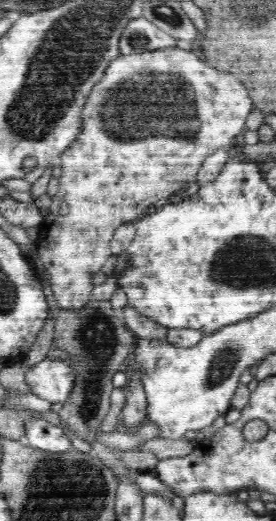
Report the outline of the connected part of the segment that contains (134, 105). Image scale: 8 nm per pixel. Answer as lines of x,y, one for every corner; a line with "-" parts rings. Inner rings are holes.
177,47
156,51
142,51
140,55
120,54
109,62
109,66
106,67
101,80
91,88
85,106
82,107
81,132
79,132
78,138
60,157
63,173
59,181
59,190
52,197
49,214
44,216
43,222
37,226
40,234
36,240
39,260
47,274
49,274
48,280
59,308
79,313
85,304
92,300
91,290
93,284
91,284
89,277
93,273
101,271
109,256
113,254
110,244
115,228
127,222
134,222
136,219
149,214
159,200
169,199
173,194
182,193
189,182
196,180
196,174
202,168
206,157
209,157
221,148
228,149
232,145
234,138
243,132
247,117
253,110
252,98
248,95
246,86
236,76
210,67
206,61
191,53
191,50
187,51

